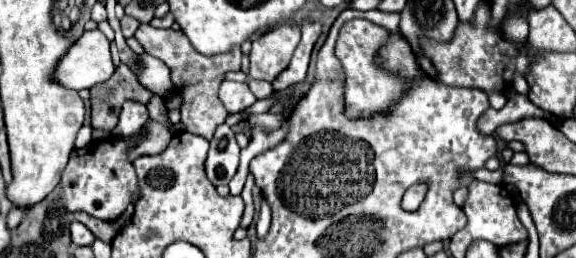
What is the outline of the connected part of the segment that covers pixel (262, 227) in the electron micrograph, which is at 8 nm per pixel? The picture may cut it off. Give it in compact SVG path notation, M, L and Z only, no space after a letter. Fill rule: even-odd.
M263 197L263 201L261 201L261 211L259 211L259 219L257 219L257 237L259 237L259 239L267 235L269 225L271 225L271 207L269 207L269 203L267 203L265 197Z

